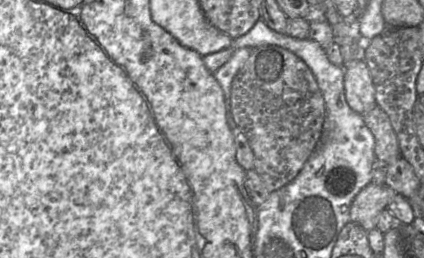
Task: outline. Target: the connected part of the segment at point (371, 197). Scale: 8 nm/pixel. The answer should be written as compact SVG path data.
M386 185L366 186L351 204L350 222L361 226L367 232L375 229L379 215L383 210L388 209L388 205L397 194Z

